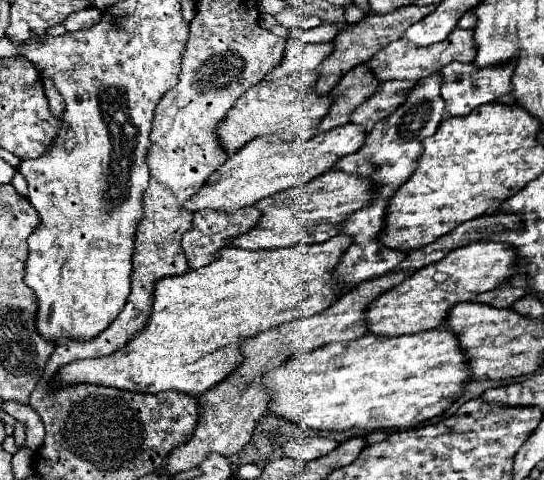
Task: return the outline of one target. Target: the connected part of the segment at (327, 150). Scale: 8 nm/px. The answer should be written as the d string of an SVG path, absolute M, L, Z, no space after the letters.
M347 123L343 127L335 127L333 131L319 133L313 139L281 139L279 135L259 137L249 141L243 149L233 153L201 187L197 195L193 195L185 207L193 213L203 209L215 209L233 213L241 207L255 205L257 201L285 191L289 187L299 187L309 183L313 177L327 173L333 169L335 161L341 157L355 153L365 143L365 129L357 129L357 125Z

